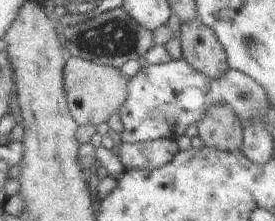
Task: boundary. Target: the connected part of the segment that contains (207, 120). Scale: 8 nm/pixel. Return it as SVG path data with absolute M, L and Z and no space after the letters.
M213 104L197 124L197 136L204 146L217 150L240 150L243 144L243 124L227 104Z

